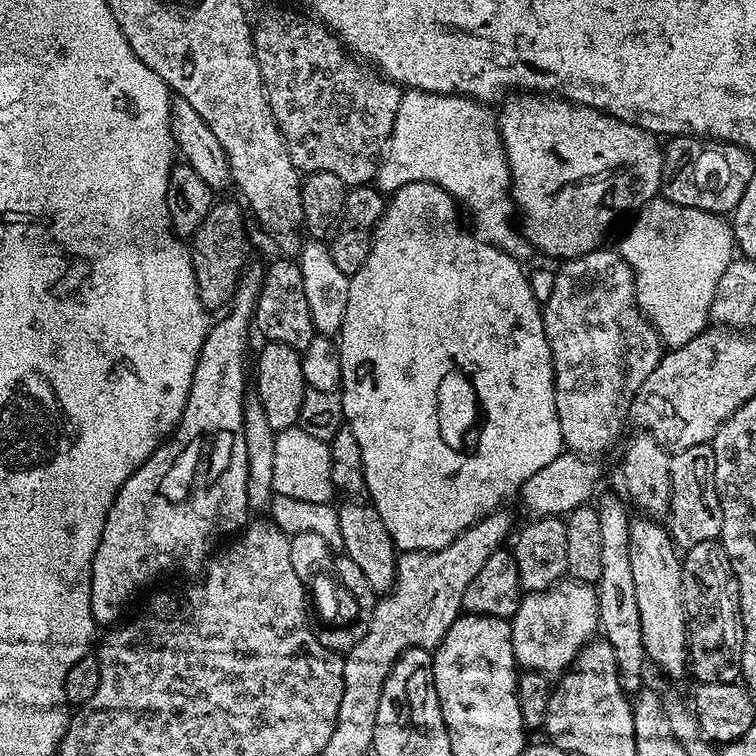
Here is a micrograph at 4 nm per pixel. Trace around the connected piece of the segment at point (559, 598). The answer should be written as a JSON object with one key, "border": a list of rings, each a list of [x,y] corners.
{"border":[[[565,578],[544,592],[531,592],[521,599],[512,617],[512,649],[517,665],[529,672],[556,678],[571,668],[576,656],[598,632],[598,598],[593,585]]]}

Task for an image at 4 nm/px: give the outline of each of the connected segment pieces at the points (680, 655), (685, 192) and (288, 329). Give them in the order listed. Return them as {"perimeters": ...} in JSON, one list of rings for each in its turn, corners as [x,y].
{"perimeters":[[[[643,514],[629,519],[630,530],[630,567],[634,574],[634,586],[638,590],[638,615],[642,618],[642,642],[644,643],[644,655],[652,660],[672,680],[680,680],[690,668],[688,659],[688,615],[684,609],[684,591],[682,590],[682,563],[681,553],[675,544],[669,529],[664,528],[659,519],[649,518]]],[[[674,136],[663,145],[662,178],[660,179],[659,195],[683,208],[697,208],[703,212],[731,214],[736,211],[738,202],[742,202],[742,194],[748,185],[749,169],[744,169],[740,161],[742,149],[736,144],[719,142],[709,146],[703,139],[694,136]]],[[[292,258],[279,259],[264,268],[264,281],[256,299],[254,328],[265,336],[265,341],[282,342],[295,352],[302,353],[318,333],[310,318],[310,306],[306,302],[306,290],[302,286],[299,263]]]]}

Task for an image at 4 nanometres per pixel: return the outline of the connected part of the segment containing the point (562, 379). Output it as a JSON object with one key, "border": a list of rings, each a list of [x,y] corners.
{"border":[[[597,250],[594,252],[587,252],[584,256],[574,256],[563,261],[561,268],[555,269],[556,277],[554,278],[554,294],[550,294],[550,298],[542,305],[544,313],[544,333],[550,342],[550,350],[552,351],[552,366],[554,370],[554,378],[556,379],[556,405],[558,406],[558,422],[562,430],[562,438],[565,445],[571,451],[585,457],[596,458],[599,452],[604,452],[616,440],[616,419],[619,418],[620,412],[625,411],[642,382],[653,373],[654,368],[658,366],[660,357],[662,355],[662,341],[660,335],[656,333],[652,323],[647,316],[640,311],[636,304],[636,273],[633,272],[632,267],[625,262],[623,256],[619,251],[612,250],[612,252],[604,252],[605,250]]]}

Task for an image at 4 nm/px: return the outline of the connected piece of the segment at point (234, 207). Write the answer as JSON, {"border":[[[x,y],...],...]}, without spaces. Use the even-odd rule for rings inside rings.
{"border":[[[217,199],[206,214],[202,226],[198,226],[198,230],[190,237],[191,272],[196,279],[196,289],[202,306],[209,310],[220,307],[223,309],[225,306],[231,305],[232,295],[236,292],[240,275],[250,264],[250,260],[248,260],[248,228],[244,225],[245,209],[242,207],[241,201],[236,200]]]}

